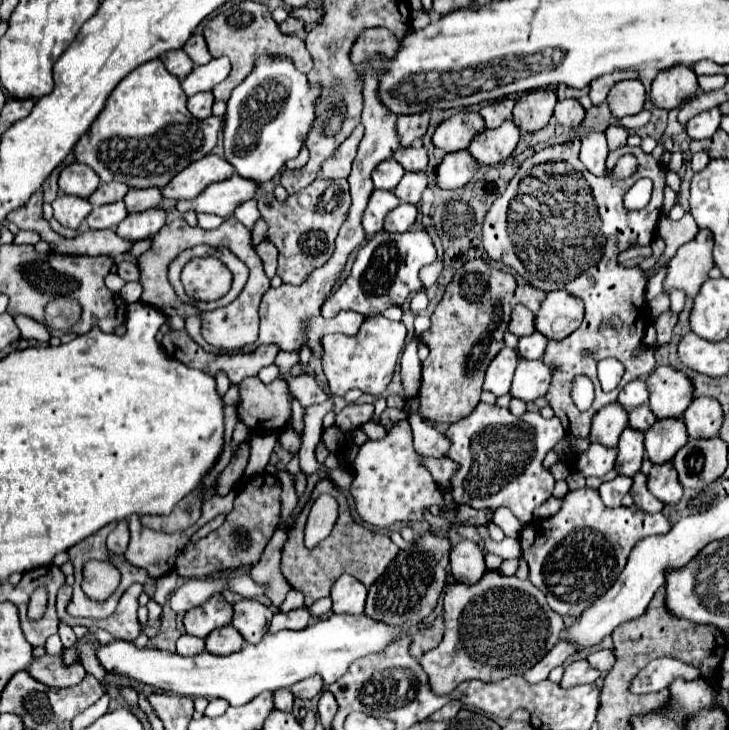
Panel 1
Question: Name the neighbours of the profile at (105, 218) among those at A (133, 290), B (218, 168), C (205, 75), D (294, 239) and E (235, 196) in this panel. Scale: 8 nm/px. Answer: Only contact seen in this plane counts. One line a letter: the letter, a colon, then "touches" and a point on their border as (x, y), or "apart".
A: apart
B: apart
C: apart
D: apart
E: apart

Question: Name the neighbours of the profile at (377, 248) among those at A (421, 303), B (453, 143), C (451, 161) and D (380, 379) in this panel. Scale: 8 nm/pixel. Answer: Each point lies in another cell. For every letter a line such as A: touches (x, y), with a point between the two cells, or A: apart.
A: touches (413, 295)
B: apart
C: apart
D: touches (373, 315)

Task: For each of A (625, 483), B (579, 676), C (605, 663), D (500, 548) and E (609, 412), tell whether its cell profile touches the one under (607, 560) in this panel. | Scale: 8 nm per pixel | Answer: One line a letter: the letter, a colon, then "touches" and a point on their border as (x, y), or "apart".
A: touches (604, 503)
B: apart
C: apart
D: touches (519, 547)
E: apart

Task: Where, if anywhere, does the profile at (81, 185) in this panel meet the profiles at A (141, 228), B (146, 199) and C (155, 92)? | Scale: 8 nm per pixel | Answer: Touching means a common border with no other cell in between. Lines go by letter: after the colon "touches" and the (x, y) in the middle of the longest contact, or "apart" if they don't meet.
A: apart
B: apart
C: touches (91, 168)

